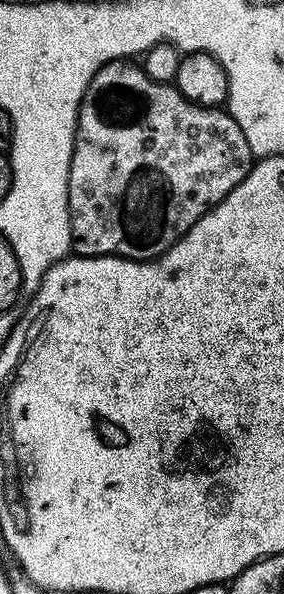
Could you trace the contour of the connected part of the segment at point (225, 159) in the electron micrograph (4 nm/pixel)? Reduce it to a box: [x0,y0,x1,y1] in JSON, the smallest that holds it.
[69,58,256,259]

